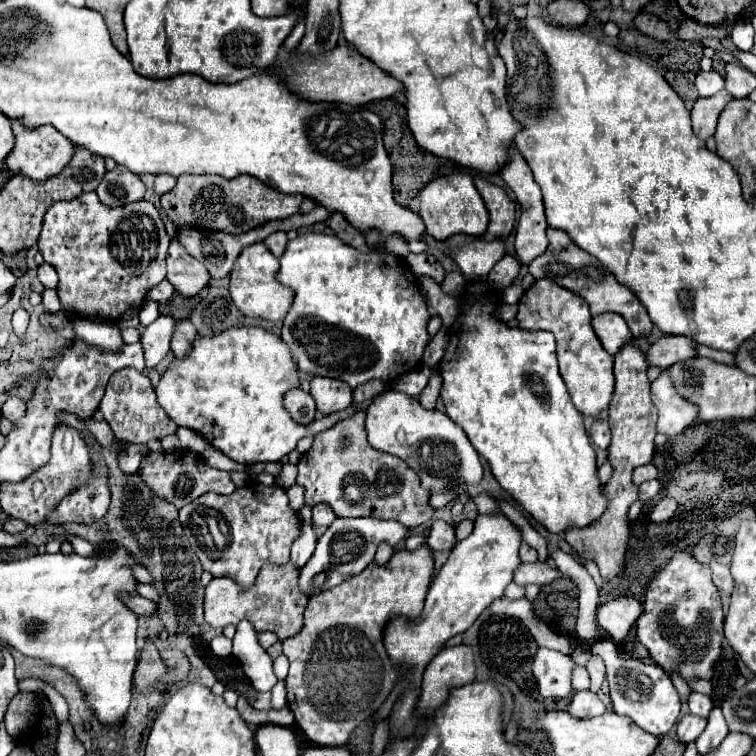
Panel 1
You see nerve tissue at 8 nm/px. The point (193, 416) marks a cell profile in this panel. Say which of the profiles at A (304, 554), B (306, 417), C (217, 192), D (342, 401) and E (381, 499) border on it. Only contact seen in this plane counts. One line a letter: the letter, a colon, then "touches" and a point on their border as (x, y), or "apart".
A: apart
B: touches (289, 413)
C: apart
D: touches (338, 411)
E: touches (335, 423)

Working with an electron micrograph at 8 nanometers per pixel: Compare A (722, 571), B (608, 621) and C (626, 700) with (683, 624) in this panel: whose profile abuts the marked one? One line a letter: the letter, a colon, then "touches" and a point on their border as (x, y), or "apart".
A: touches (712, 580)
B: touches (641, 613)
C: touches (659, 667)

